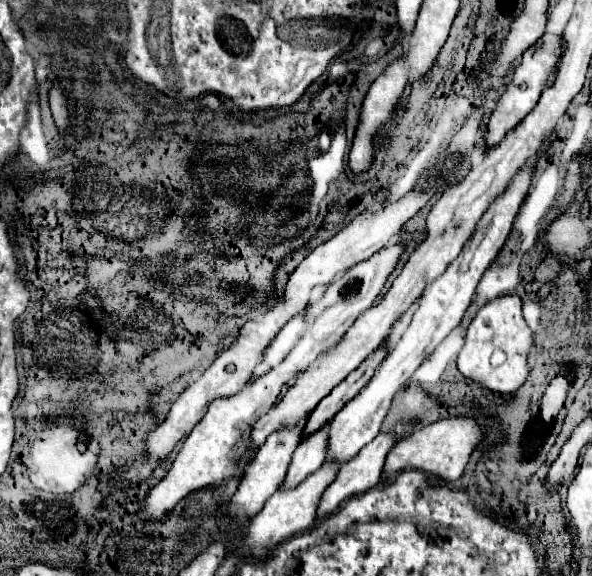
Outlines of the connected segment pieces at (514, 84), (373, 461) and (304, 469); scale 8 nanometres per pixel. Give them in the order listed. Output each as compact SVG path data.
M544 32L544 36L542 36L534 46L530 46L530 48L524 52L520 66L514 70L512 82L506 86L504 94L502 94L500 100L498 100L496 110L494 110L492 116L490 116L488 134L486 134L486 142L488 142L490 148L496 146L496 144L504 138L504 134L506 134L508 130L512 130L512 128L534 108L534 104L538 102L542 90L548 88L550 84L554 84L554 80L556 80L554 76L556 76L556 72L558 72L558 60L560 60L560 56L562 56L562 48L564 48L564 38L562 38L562 36Z
M398 426L394 434L384 434L384 432L380 432L380 436L376 436L370 444L366 444L352 460L348 460L346 464L342 464L340 470L338 470L338 474L336 474L336 478L334 478L334 482L332 482L332 484L324 490L324 494L320 496L320 502L318 502L318 508L316 508L316 518L320 520L320 518L328 516L328 514L334 512L344 500L348 500L348 498L352 498L352 496L360 496L360 494L368 492L370 488L374 488L374 486L380 482L380 472L382 472L382 466L384 466L384 458L386 458L386 454L390 452L390 448L394 446L396 438L400 438L400 436L402 436L402 426Z
M328 424L322 430L318 430L314 436L310 436L308 440L298 444L298 448L292 454L292 462L288 466L288 472L280 490L296 488L324 464L324 450L326 450L326 440L328 440L326 432L328 432Z

